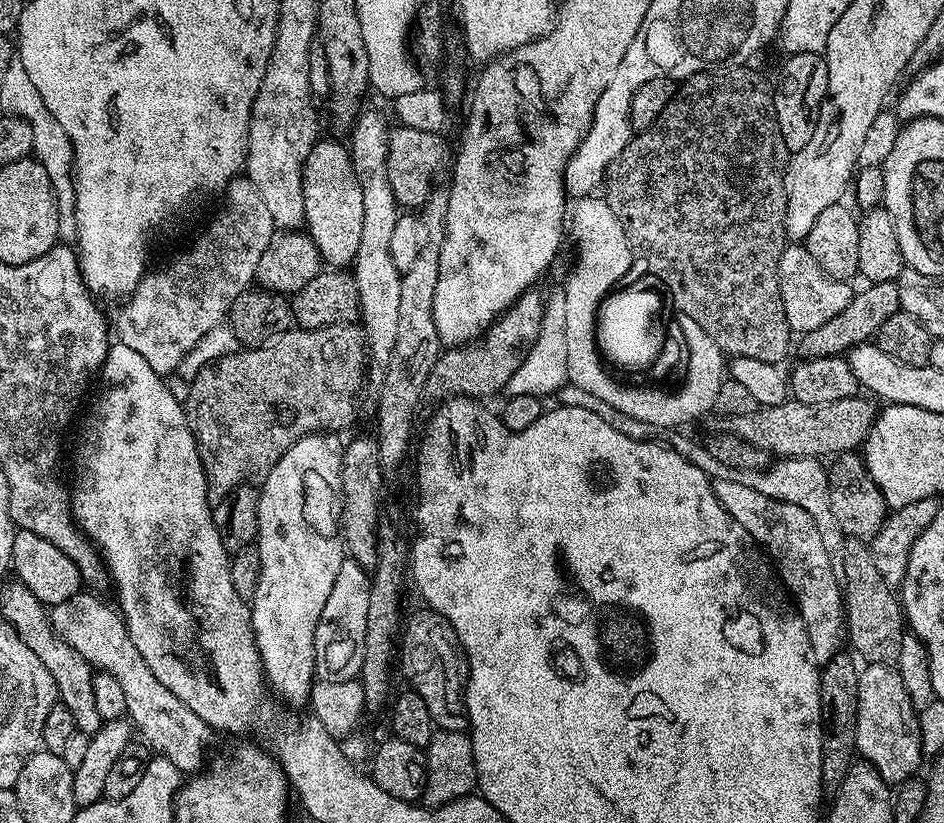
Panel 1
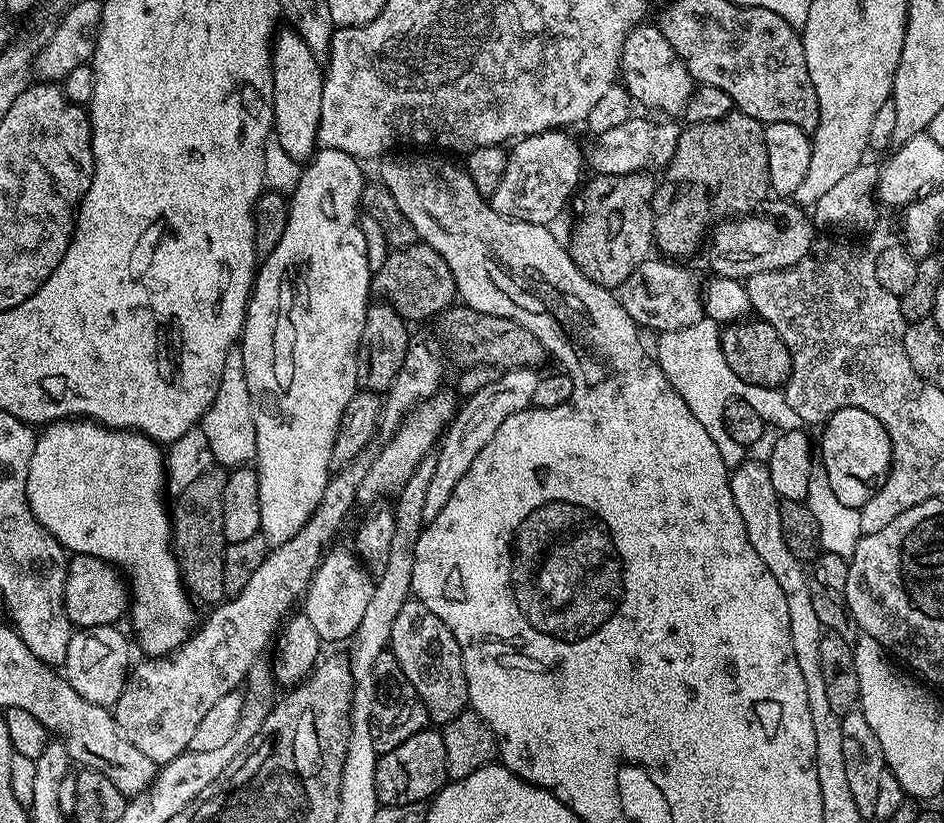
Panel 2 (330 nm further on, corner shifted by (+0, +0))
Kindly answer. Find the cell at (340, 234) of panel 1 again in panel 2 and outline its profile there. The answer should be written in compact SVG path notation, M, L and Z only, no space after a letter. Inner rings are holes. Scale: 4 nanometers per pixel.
M281 27L272 42L272 126L274 138L290 158L299 162L312 159L317 151L317 120L324 85L322 64L293 28Z

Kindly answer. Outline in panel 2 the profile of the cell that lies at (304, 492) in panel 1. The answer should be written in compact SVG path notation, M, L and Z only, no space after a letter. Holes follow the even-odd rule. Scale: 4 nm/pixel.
M320 148L312 159L303 165L297 188L291 192L288 200L288 221L286 230L282 230L282 238L278 238L278 246L269 256L263 257L259 265L252 295L248 298L248 313L244 315L244 331L238 341L240 357L244 363L246 386L250 390L250 406L254 414L256 427L256 458L254 467L258 478L258 506L260 507L260 532L268 540L269 545L275 546L294 538L302 526L314 514L314 510L322 502L324 491L328 485L328 477L332 468L332 451L334 438L340 429L346 406L350 398L358 391L356 375L358 374L358 342L362 334L362 326L366 322L366 314L372 292L372 274L366 262L366 238L362 238L362 230L358 219L360 192L364 189L366 177L361 161L337 148Z

